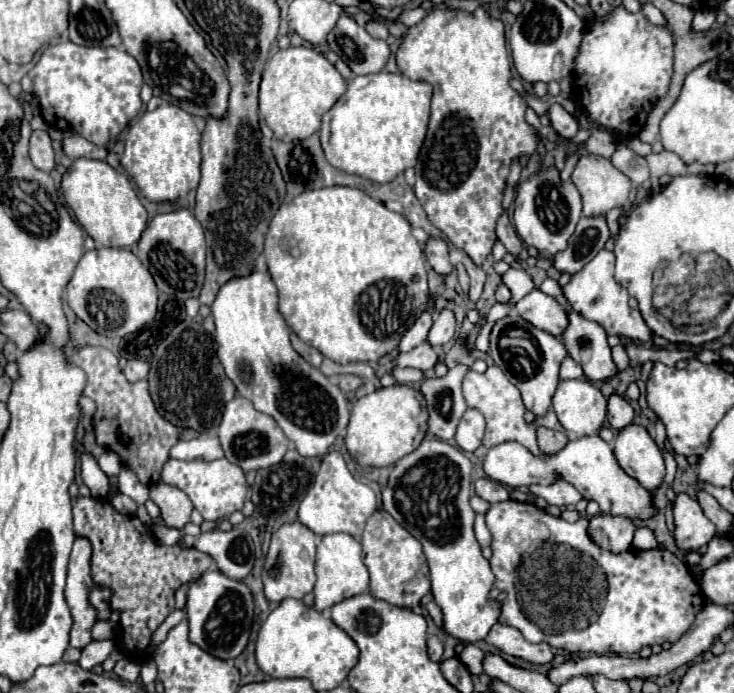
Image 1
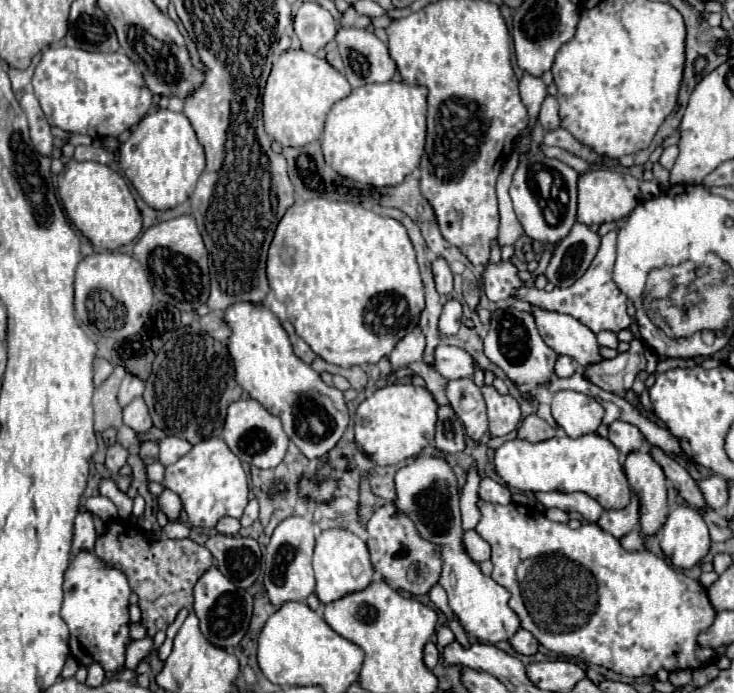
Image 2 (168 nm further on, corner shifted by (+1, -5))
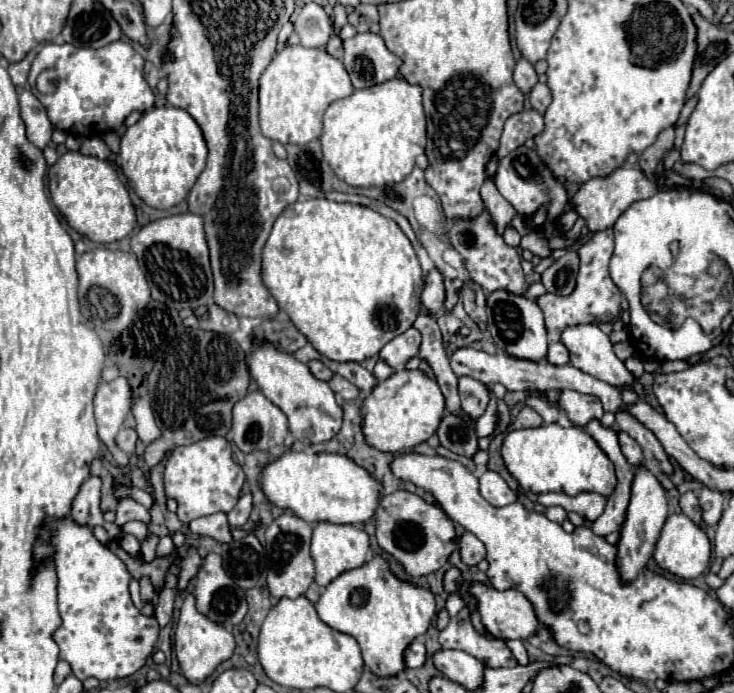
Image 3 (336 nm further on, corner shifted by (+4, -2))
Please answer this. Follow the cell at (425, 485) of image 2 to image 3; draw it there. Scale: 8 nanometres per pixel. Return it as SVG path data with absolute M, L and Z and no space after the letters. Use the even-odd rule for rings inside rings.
M472 584L472 596L478 600L482 624L498 638L526 640L540 630L536 610L518 590L494 590L482 584Z

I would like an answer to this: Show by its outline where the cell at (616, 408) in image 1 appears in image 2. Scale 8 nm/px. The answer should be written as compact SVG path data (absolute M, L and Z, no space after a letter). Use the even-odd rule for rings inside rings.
M613 421L613 423L609 425L609 441L611 441L623 455L627 455L627 453L637 451L637 449L641 447L643 435L641 435L641 431L639 431L635 425L631 425L631 423L627 423L627 421Z

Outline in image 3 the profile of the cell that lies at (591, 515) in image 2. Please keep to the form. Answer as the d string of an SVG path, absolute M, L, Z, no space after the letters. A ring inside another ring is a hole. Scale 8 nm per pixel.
M548 492L548 494L540 494L538 502L542 506L546 506L546 508L560 506L566 512L578 512L588 522L594 522L604 512L604 506L606 506L606 498L596 494L596 492L582 492L578 496L566 496L566 494Z

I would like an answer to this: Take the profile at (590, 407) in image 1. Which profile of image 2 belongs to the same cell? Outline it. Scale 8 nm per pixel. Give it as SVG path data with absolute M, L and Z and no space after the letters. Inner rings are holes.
M557 391L551 411L557 425L573 439L595 433L605 413L593 397L577 391Z

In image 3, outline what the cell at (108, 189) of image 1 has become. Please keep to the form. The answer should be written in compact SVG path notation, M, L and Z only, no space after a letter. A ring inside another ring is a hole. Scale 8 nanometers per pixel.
M68 150L48 170L48 190L54 206L68 226L96 244L122 240L136 228L136 212L130 202L130 194L120 182L118 172L104 160Z

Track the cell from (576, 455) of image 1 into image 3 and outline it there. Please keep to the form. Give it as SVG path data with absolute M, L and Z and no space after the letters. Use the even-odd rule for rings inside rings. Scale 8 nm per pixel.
M542 424L538 428L514 430L504 438L502 458L508 472L524 490L534 494L564 492L576 496L580 492L596 492L610 496L616 486L616 474L610 458L600 450L590 434L578 426L562 428L560 424Z

